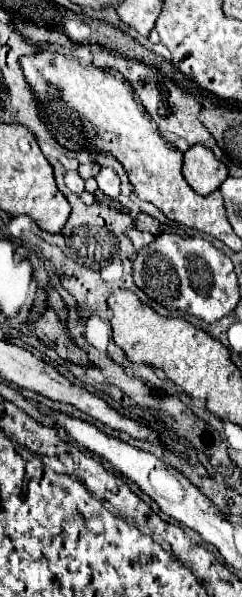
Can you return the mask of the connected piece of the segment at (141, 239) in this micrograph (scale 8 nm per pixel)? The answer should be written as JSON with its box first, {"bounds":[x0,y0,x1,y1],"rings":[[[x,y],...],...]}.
{"bounds":[127,228,153,250],"rings":[[[135,228],[127,230],[127,236],[129,236],[129,240],[133,242],[133,246],[135,246],[137,250],[143,248],[143,246],[147,246],[147,244],[153,240],[153,234],[149,234],[149,232],[141,232],[141,230],[135,230]]]}

